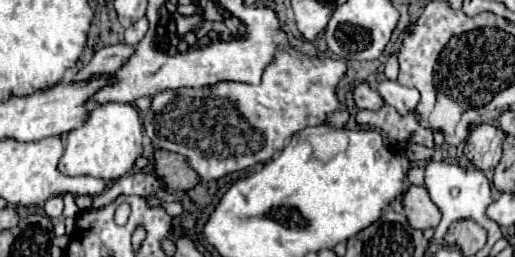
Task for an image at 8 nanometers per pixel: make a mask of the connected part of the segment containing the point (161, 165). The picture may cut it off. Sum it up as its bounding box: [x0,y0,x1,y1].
[154,149,198,191]

